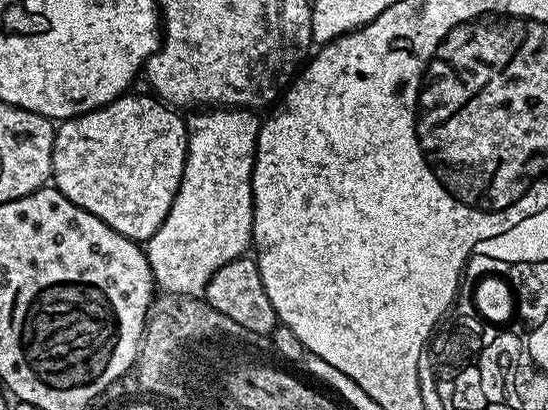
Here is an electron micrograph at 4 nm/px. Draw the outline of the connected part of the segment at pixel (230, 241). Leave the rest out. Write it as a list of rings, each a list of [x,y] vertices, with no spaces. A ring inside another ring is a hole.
[[[204,108],[193,114],[196,115],[192,119],[189,117],[186,122],[188,128],[188,155],[184,161],[180,187],[174,196],[174,204],[170,208],[166,220],[160,225],[158,232],[154,232],[154,236],[148,239],[146,253],[155,285],[161,291],[200,296],[203,295],[204,290],[210,284],[210,276],[214,276],[214,272],[218,272],[218,268],[222,268],[222,264],[230,264],[230,260],[245,257],[252,246],[252,169],[256,159],[256,141],[258,140],[262,118],[261,115],[256,115],[259,113],[248,108]]]

